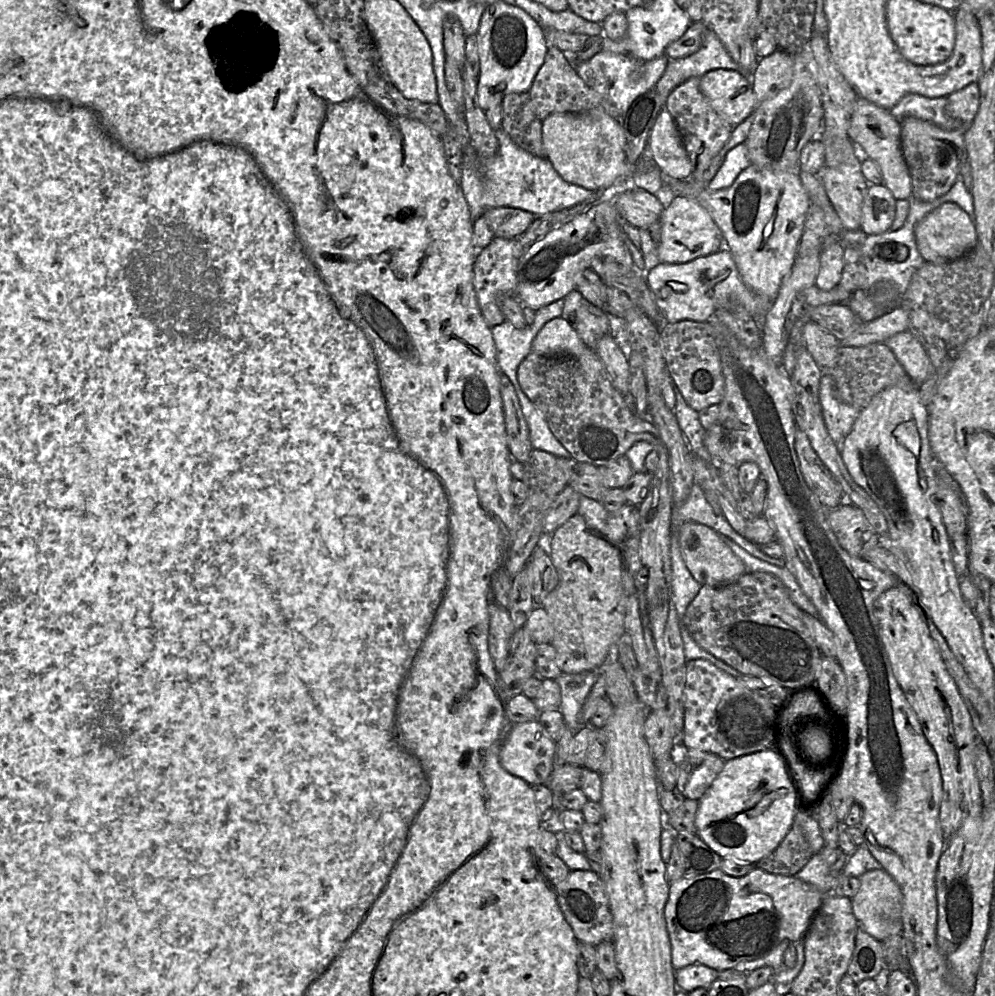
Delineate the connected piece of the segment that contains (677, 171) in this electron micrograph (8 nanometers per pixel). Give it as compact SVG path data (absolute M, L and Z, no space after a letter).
M665 108L650 133L647 154L654 166L676 178L692 176L692 165L672 115Z

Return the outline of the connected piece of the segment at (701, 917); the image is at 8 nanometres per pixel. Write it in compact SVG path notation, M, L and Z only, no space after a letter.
M756 866L742 877L729 876L720 869L694 877L682 877L670 884L664 908L672 966L675 970L693 964L706 965L717 971L742 970L744 962L766 956L780 942L802 940L826 896L796 876L771 874Z

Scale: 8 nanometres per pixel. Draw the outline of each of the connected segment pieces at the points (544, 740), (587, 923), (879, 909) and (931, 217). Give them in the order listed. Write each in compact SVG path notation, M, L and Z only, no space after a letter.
M536 720L510 725L500 751L500 763L510 774L531 785L545 784L554 768L556 742Z
M593 870L570 871L568 877L554 888L560 909L578 942L596 947L603 941L613 939L613 915L604 882L597 873Z
M883 868L865 872L859 877L860 887L851 898L859 927L879 941L903 932L903 894L895 879Z
M948 202L929 213L916 227L918 249L925 261L944 263L964 256L977 245L974 221L956 203Z

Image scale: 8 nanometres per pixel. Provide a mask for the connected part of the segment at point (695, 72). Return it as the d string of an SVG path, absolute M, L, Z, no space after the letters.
M707 30L703 44L696 53L669 60L663 76L654 86L654 91L657 91L659 98L665 103L674 88L690 77L702 77L705 73L719 68L747 74L732 59L720 38L712 30Z

